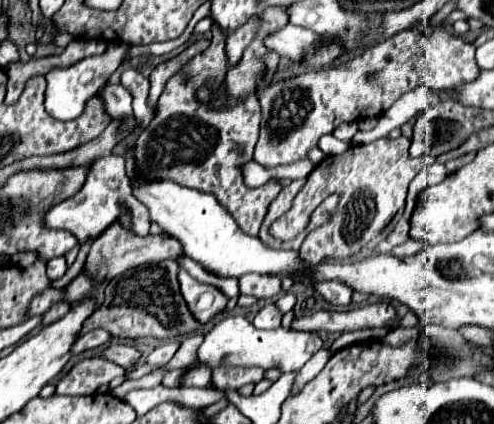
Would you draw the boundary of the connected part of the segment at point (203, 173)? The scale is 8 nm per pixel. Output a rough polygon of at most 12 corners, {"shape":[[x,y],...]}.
{"shape":[[226,36],[172,76],[136,140],[152,178],[210,192],[258,236],[280,184],[248,188],[258,96],[224,110],[194,94],[222,84]]}

